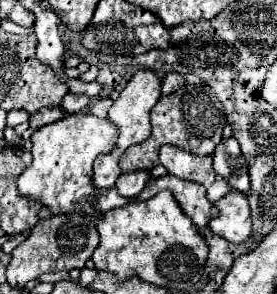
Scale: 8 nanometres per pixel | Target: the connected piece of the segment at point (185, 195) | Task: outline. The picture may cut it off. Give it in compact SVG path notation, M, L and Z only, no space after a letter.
M164 175L160 179L150 179L142 193L136 195L136 201L146 201L154 197L158 191L168 189L174 199L180 203L182 211L192 219L198 229L204 229L212 217L218 215L218 209L208 201L206 189L200 183L184 181L174 175Z

